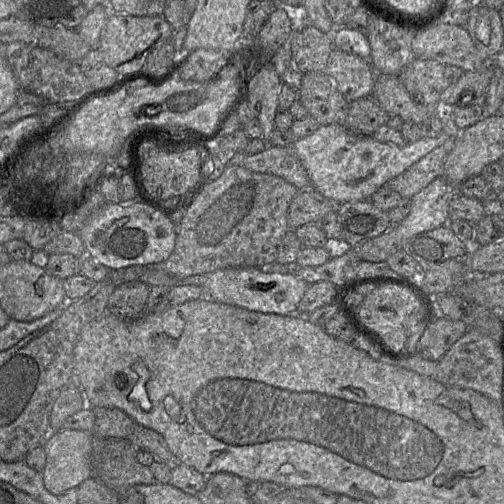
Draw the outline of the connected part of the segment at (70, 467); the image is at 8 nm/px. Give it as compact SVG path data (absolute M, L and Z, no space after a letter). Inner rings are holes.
M62 429L51 433L43 444L46 454L46 463L43 469L43 481L46 489L59 495L77 488L83 481L93 476L91 458L93 448L93 434L81 430Z

